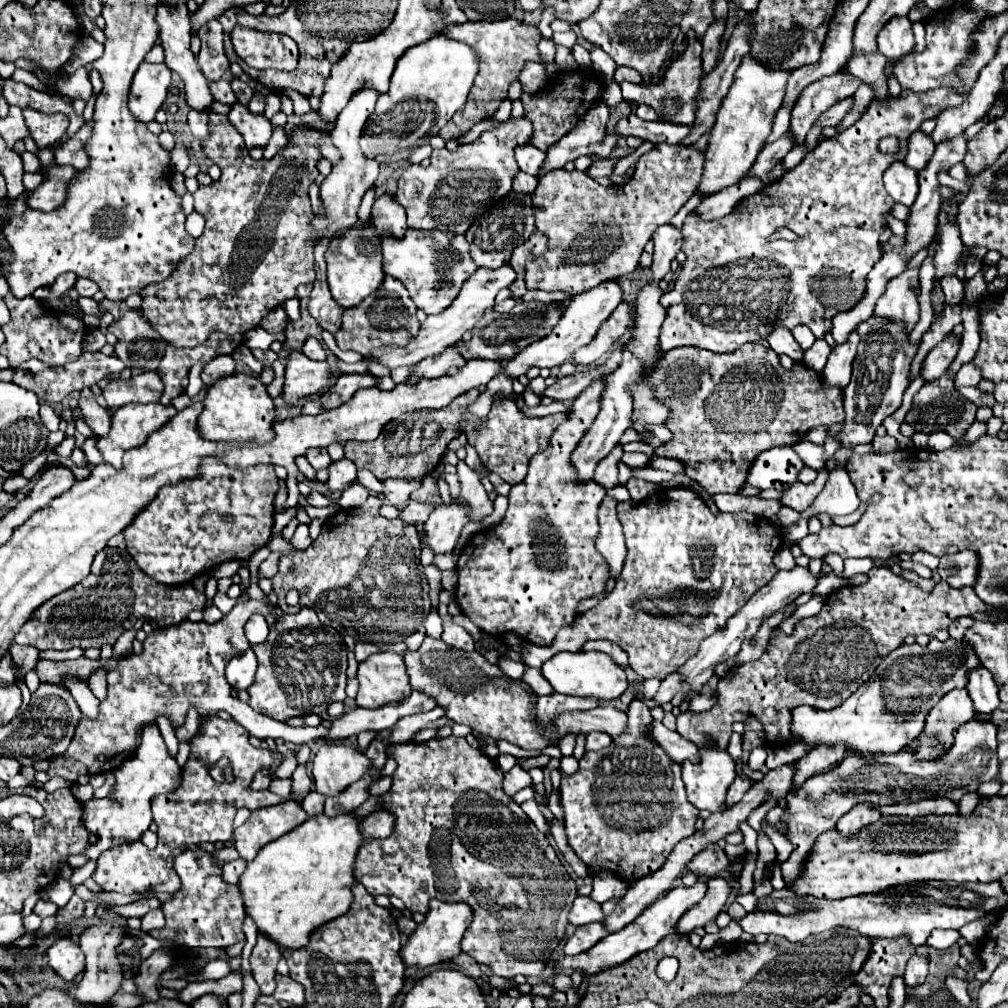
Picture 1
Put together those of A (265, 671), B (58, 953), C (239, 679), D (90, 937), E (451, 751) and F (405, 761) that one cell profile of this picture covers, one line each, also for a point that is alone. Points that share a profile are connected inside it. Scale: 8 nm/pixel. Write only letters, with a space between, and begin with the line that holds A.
A
B
C
D
E F

